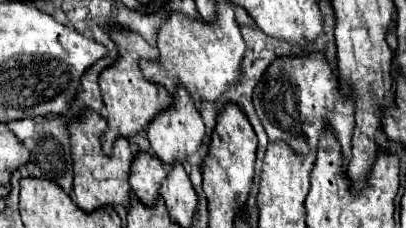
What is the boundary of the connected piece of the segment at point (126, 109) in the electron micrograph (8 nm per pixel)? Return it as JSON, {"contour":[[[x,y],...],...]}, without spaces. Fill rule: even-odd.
{"contour":[[[123,28],[113,30],[113,40],[119,46],[119,60],[117,60],[117,64],[105,68],[99,76],[103,102],[105,102],[105,108],[109,112],[109,116],[107,116],[109,130],[103,136],[103,152],[107,156],[111,156],[111,152],[113,152],[115,138],[137,136],[141,130],[145,130],[151,124],[151,120],[155,120],[161,112],[165,112],[173,106],[173,98],[165,92],[165,88],[157,88],[157,84],[151,84],[149,80],[145,80],[145,76],[139,68],[141,58],[157,60],[159,50],[155,46],[149,46],[139,34],[133,34],[133,32],[123,30]]]}

